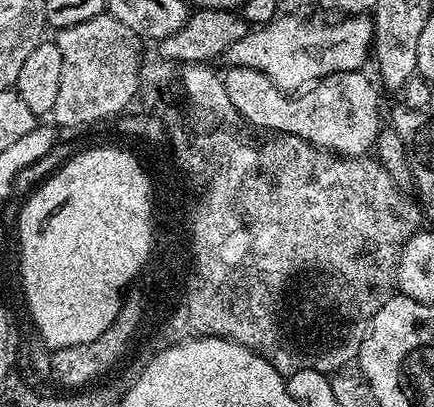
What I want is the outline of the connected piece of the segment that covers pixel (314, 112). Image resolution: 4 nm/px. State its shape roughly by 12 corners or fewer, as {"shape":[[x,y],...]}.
{"shape":[[364,70],[292,97],[263,73],[223,75],[234,112],[335,155],[365,157],[383,128]]}

